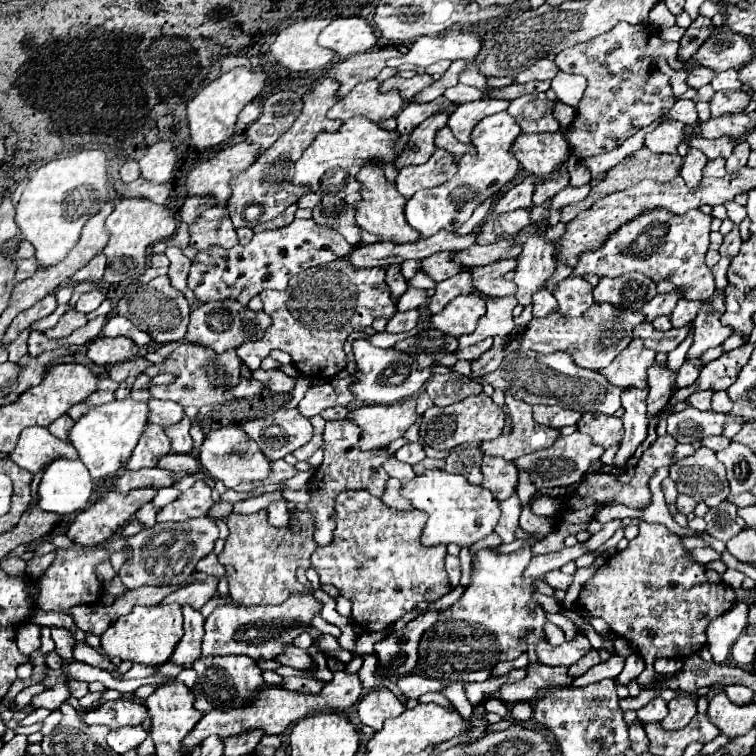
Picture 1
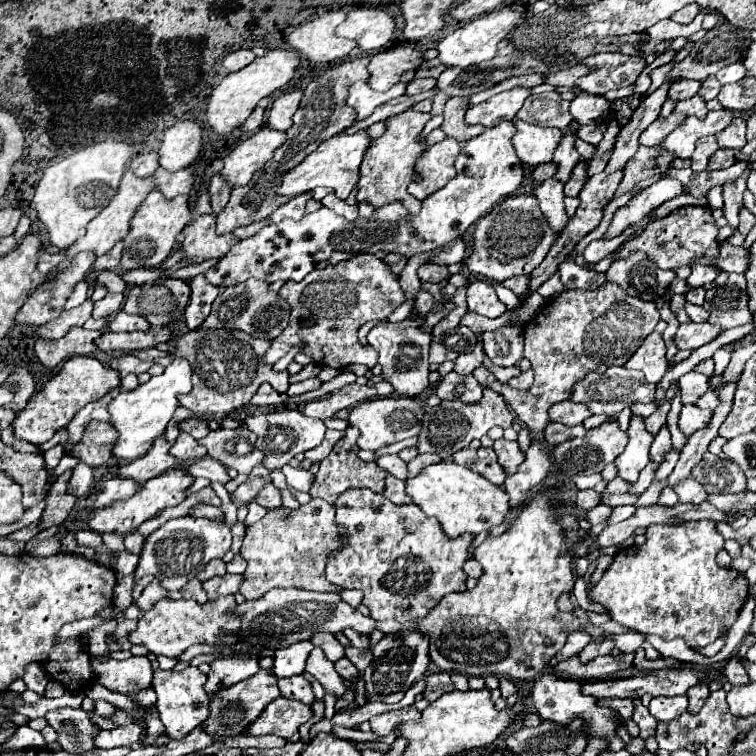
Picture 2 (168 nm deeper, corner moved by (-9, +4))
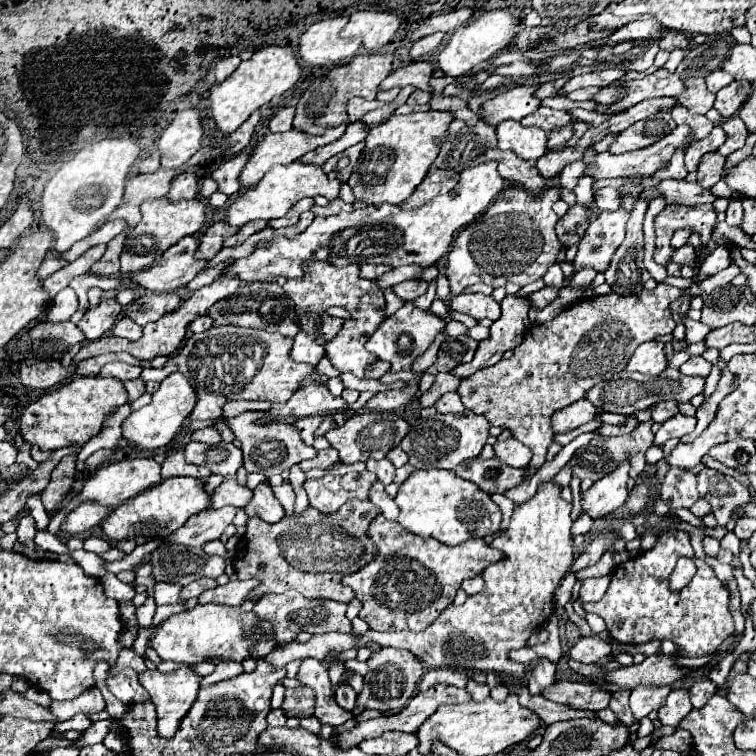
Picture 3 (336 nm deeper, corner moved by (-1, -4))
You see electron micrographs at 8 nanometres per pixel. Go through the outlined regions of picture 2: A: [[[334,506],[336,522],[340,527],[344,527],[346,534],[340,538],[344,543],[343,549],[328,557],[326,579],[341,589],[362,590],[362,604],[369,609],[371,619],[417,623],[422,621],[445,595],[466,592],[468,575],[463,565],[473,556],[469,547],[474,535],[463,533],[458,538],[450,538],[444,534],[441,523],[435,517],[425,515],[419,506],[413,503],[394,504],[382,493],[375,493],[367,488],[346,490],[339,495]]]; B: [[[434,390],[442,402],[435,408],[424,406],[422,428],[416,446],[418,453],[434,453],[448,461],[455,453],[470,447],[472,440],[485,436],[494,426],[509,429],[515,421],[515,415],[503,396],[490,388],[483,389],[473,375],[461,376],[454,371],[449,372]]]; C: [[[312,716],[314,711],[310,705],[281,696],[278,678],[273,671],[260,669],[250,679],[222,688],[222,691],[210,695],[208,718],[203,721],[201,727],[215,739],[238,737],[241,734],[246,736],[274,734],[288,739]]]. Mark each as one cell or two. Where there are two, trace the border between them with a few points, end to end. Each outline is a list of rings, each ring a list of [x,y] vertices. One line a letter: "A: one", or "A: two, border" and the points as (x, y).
A: one
B: two, border (484, 389), (474, 403), (461, 402), (459, 400), (442, 401)
C: two, border (280, 696), (273, 699), (262, 710), (246, 728), (244, 734)

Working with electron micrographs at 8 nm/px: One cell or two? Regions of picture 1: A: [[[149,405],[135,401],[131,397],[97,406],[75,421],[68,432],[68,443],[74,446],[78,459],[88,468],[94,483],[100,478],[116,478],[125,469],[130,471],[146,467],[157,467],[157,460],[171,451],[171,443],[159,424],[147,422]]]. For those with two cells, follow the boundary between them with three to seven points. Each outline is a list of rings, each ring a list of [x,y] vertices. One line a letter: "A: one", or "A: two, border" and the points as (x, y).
A: two, border (147, 422), (127, 459), (125, 468)

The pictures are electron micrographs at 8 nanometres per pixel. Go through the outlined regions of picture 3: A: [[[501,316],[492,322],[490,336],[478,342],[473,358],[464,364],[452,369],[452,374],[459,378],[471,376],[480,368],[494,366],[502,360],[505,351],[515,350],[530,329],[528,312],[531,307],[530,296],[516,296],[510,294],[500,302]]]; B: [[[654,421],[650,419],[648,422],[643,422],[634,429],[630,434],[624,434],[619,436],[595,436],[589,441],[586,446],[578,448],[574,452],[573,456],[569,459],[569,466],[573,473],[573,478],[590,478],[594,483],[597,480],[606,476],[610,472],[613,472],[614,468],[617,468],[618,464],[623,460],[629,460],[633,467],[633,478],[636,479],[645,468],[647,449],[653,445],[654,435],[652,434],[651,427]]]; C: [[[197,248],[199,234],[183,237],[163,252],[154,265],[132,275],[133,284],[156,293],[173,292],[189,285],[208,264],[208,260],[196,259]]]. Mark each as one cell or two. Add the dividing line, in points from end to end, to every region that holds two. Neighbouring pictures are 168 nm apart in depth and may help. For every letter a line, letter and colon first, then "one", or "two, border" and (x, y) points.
A: one
B: one
C: one

